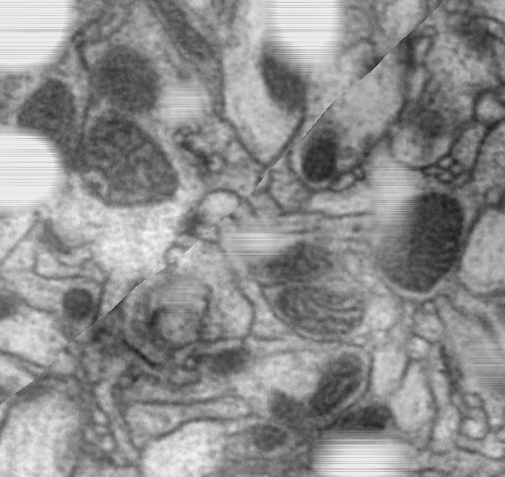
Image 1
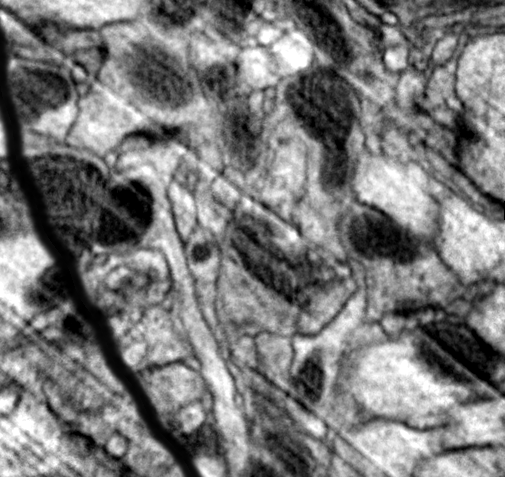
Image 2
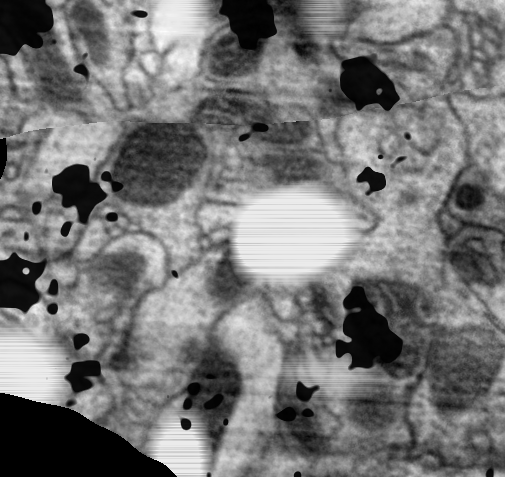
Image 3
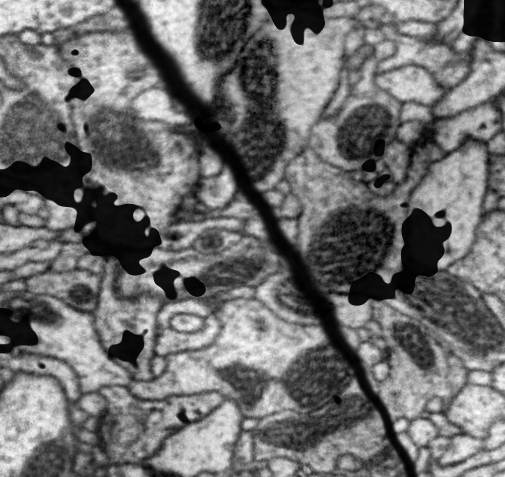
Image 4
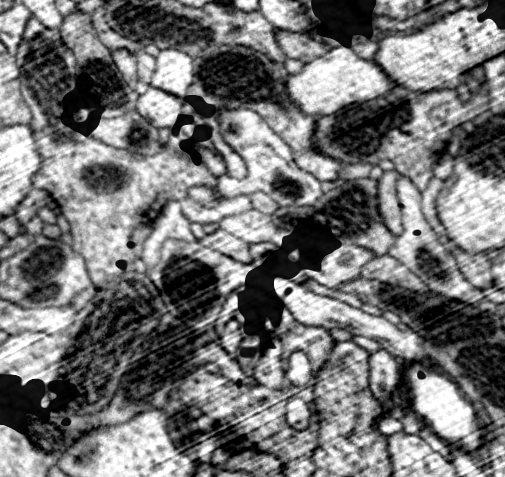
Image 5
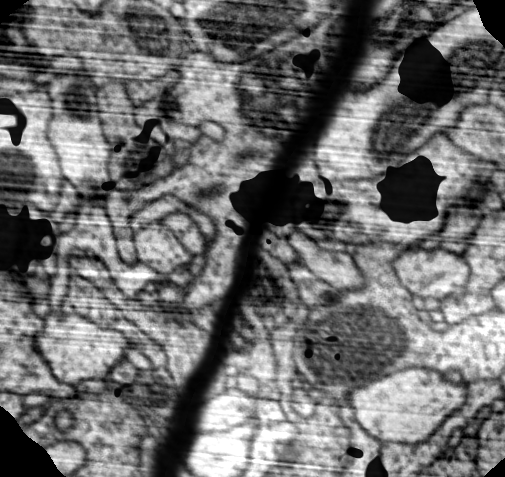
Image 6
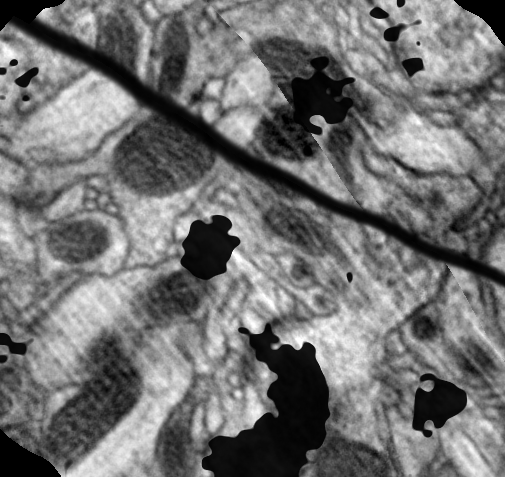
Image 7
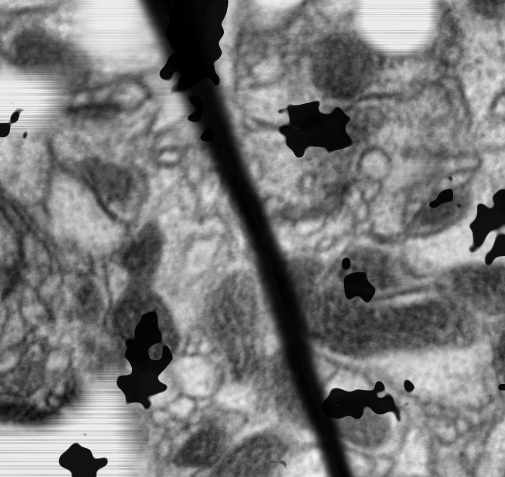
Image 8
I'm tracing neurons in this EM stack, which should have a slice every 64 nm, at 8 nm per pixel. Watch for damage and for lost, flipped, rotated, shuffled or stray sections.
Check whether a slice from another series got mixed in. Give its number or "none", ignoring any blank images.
none

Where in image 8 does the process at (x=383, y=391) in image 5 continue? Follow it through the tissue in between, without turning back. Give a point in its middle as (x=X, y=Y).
(x=267, y=70)

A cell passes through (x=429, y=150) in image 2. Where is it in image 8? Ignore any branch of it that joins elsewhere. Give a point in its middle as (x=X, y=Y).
(x=43, y=262)

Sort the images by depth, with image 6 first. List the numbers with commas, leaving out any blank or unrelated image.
6, 1, 3, 7, 4, 8, 2, 5

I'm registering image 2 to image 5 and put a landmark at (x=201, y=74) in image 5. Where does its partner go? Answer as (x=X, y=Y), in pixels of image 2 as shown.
(x=305, y=78)

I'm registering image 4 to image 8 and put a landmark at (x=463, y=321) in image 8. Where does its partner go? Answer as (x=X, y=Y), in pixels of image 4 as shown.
(x=257, y=39)

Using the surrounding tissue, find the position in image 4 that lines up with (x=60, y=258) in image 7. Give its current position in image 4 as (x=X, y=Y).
(x=363, y=107)

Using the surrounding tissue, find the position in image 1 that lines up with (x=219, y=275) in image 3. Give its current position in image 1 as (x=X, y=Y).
(x=336, y=143)

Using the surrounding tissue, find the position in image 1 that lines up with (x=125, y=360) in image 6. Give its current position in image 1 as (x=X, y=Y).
(x=216, y=437)

